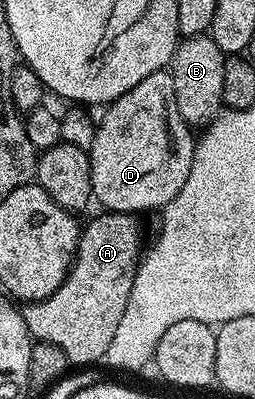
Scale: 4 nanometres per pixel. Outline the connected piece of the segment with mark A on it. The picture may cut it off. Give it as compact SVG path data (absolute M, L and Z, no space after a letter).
M103 211L102 216L94 216L87 224L81 229L78 238L78 250L74 253L74 263L70 266L70 272L66 275L66 280L60 285L56 291L46 300L35 300L27 303L24 308L24 315L26 317L26 325L30 331L31 337L35 341L43 344L55 344L60 346L60 350L64 350L67 361L71 365L74 364L94 364L103 359L108 350L108 346L112 343L112 338L116 335L116 326L120 326L120 318L124 315L124 306L128 306L128 294L132 294L132 282L134 281L134 273L136 265L140 260L140 253L142 248L142 228L138 225L139 217L128 212L108 212Z

